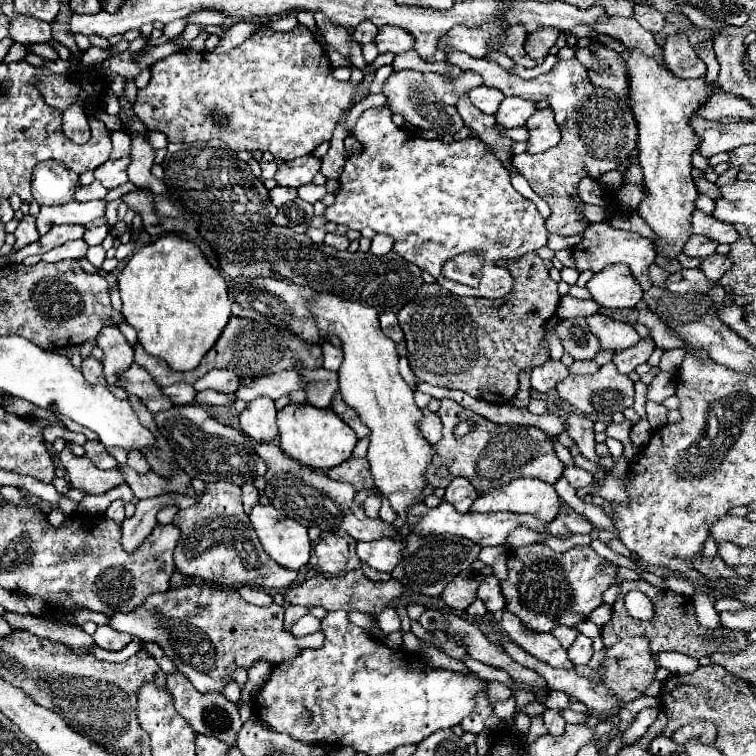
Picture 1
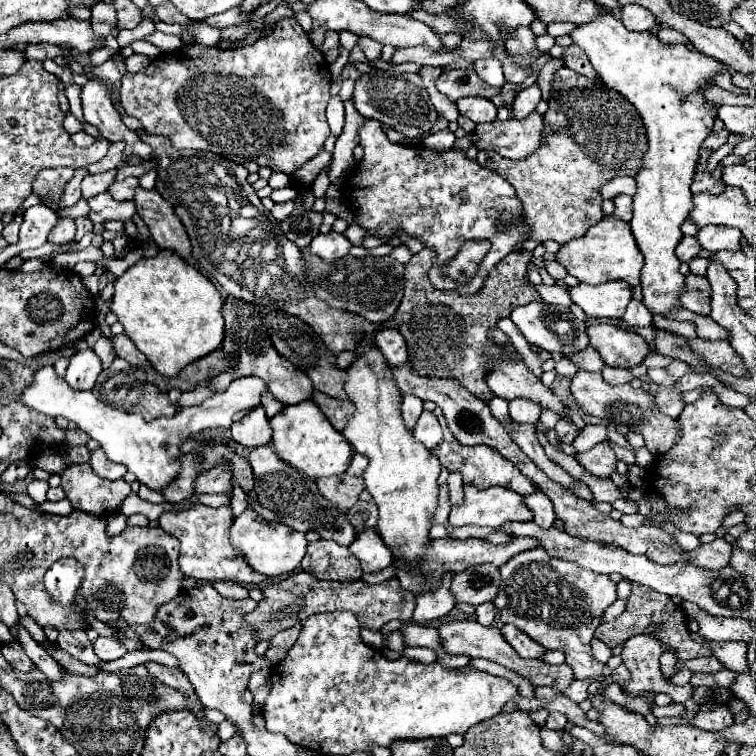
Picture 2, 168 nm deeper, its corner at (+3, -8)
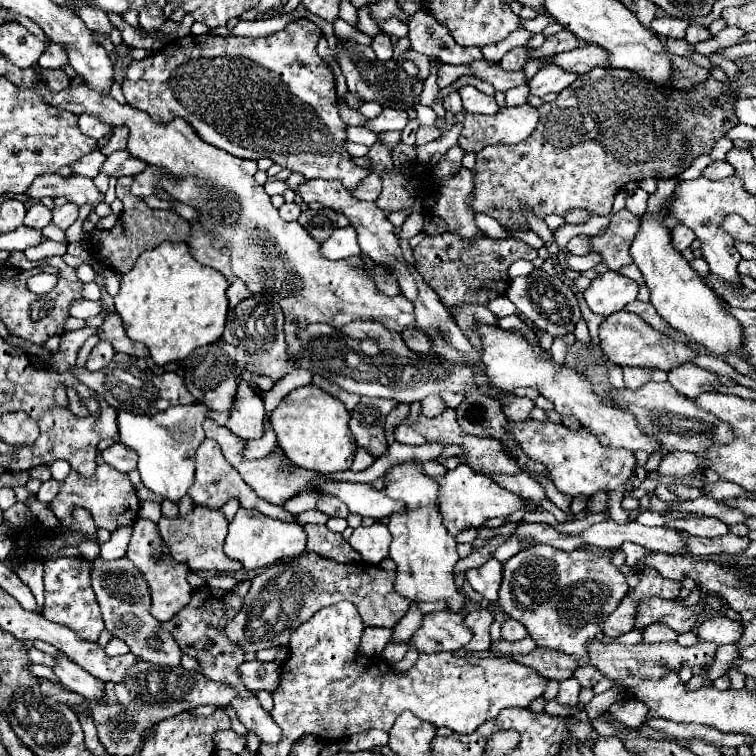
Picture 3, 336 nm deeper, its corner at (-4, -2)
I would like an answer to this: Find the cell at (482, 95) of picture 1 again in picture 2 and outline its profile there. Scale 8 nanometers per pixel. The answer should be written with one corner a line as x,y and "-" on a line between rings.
463,97
457,101
457,109
475,123
489,123
497,119
497,107
485,97

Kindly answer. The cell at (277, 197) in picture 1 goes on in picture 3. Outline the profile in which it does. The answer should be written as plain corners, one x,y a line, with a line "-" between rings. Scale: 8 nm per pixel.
284,203
278,211
280,211
280,217
286,221
296,221
300,215
300,207
296,203

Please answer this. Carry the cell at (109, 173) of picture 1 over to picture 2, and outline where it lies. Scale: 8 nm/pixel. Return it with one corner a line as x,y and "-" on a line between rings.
127,177
123,181
113,181
107,191
109,191
109,195
113,195
113,199
125,201
125,199
133,199
137,185
139,185
137,177

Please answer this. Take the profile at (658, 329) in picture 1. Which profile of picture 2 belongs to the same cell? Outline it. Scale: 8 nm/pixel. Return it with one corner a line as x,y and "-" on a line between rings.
693,337
693,339
687,339
687,347
697,357
701,357
707,365
717,367
729,375
735,375
735,377
749,377
751,375
745,361
731,349
729,341
725,341
725,339
709,341
709,339

